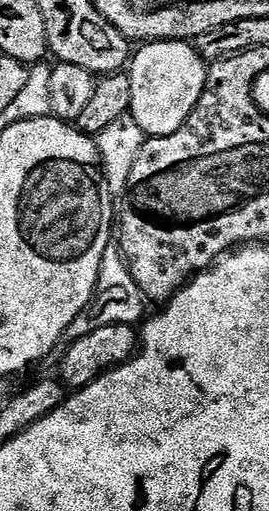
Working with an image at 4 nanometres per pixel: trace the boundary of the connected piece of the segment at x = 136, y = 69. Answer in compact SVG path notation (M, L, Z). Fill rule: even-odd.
M189 41L148 42L133 51L128 73L132 84L129 117L140 124L147 138L163 138L179 130L196 108L206 90L208 63Z

